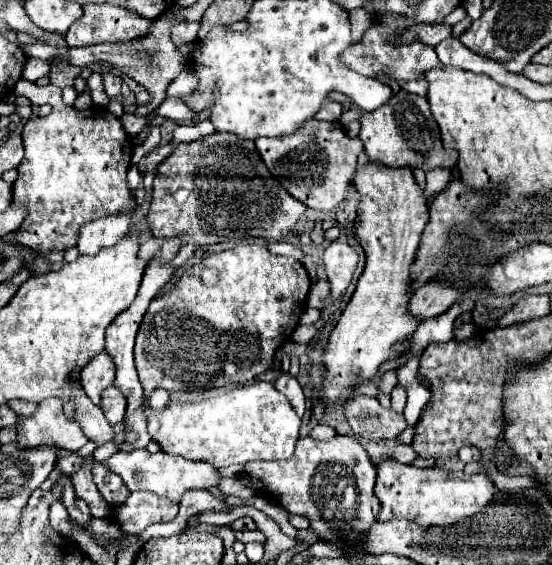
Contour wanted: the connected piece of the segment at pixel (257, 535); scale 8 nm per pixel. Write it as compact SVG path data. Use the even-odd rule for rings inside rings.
M235 531L236 539L244 544L248 542L259 542L265 545L266 538L265 535L259 531Z

